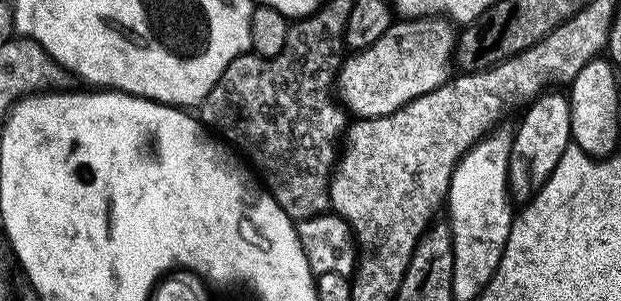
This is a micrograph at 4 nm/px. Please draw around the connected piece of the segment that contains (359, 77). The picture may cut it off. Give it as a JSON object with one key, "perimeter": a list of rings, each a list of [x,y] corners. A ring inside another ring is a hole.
{"perimeter":[[[442,16],[398,20],[388,28],[388,32],[384,32],[384,36],[380,36],[380,40],[376,40],[376,44],[357,51],[350,57],[354,58],[348,59],[349,57],[347,57],[341,63],[336,79],[340,85],[341,97],[348,106],[350,104],[351,111],[354,109],[358,113],[359,119],[379,118],[396,112],[402,106],[407,106],[412,100],[416,100],[450,81],[452,77],[450,62],[452,66],[456,58],[456,30]]]}

